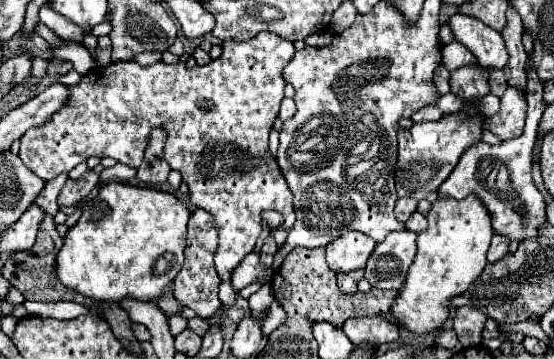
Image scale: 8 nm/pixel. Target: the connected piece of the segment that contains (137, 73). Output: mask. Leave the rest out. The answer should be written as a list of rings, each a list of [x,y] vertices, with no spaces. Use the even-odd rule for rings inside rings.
[[[261,31],[261,35],[255,35],[247,41],[227,39],[223,43],[221,57],[209,61],[203,67],[195,65],[193,69],[187,69],[183,61],[175,65],[161,61],[149,67],[141,67],[137,61],[125,61],[97,67],[85,75],[79,85],[71,87],[69,103],[57,111],[45,127],[31,129],[21,137],[19,157],[43,181],[51,181],[59,173],[71,171],[91,155],[113,157],[115,161],[137,169],[143,161],[143,151],[151,127],[163,125],[169,133],[165,143],[165,159],[171,169],[177,169],[183,175],[183,181],[189,187],[191,203],[213,215],[215,227],[219,231],[215,269],[223,281],[229,281],[231,271],[255,247],[255,241],[263,231],[263,211],[271,209],[281,213],[283,227],[287,231],[295,223],[293,193],[289,191],[289,185],[285,183],[285,177],[281,175],[281,169],[277,167],[277,161],[267,147],[267,137],[275,117],[279,115],[279,105],[283,99],[283,69],[289,59],[293,59],[293,55],[293,43],[281,39],[279,35],[269,35],[269,31]],[[201,99],[211,101],[213,109],[199,107]]]

